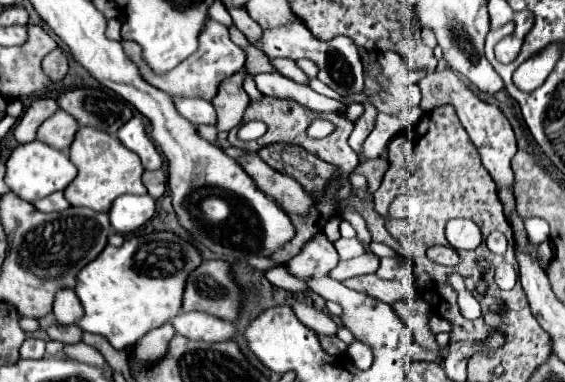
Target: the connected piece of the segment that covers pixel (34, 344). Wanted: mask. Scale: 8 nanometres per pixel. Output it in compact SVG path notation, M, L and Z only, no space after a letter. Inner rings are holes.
M27 338L21 348L21 358L43 358L45 342L41 338Z

